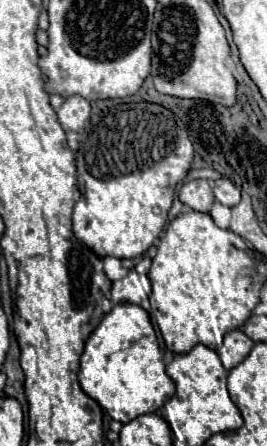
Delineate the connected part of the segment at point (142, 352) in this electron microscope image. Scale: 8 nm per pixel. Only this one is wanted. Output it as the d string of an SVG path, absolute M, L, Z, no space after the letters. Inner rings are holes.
M117 304L103 316L85 342L79 362L79 384L109 416L121 424L149 412L157 412L173 394L175 382L165 374L161 348L149 314L137 304Z

